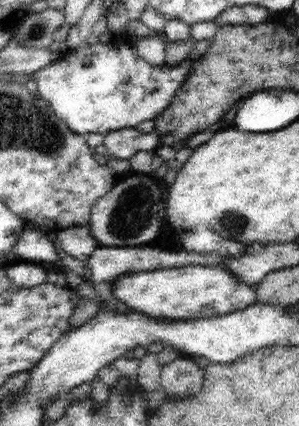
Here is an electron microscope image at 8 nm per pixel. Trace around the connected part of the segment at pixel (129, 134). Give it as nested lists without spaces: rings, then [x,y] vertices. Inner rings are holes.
[[[124,128],[104,135],[103,144],[106,145],[107,156],[120,160],[130,160],[140,150],[152,151],[159,143],[159,134],[155,130],[143,133],[138,129]]]

